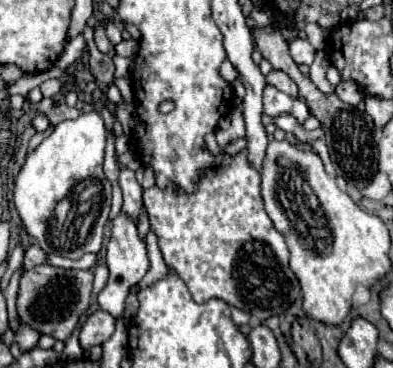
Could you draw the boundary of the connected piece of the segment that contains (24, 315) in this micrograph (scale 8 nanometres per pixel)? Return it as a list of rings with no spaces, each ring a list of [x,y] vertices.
[[[37,266],[23,272],[19,294],[17,294],[17,314],[21,322],[29,324],[41,334],[49,334],[55,340],[67,340],[79,322],[79,304],[87,306],[91,302],[93,272],[89,270],[65,270],[55,266]]]

